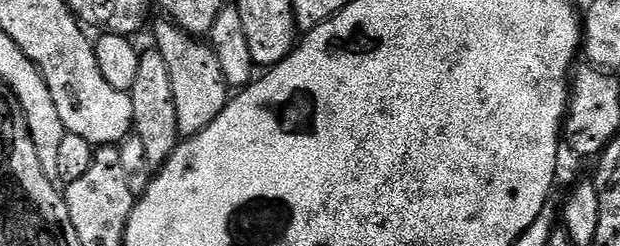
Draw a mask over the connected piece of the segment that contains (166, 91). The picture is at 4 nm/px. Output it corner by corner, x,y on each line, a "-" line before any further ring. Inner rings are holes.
148,47
139,53
137,79
133,79
129,92
133,103
134,136
139,136
148,167
151,171
158,171
171,158
181,140
177,131
177,106
173,104
173,83
169,83
169,67
165,67
165,59
161,59
158,49

